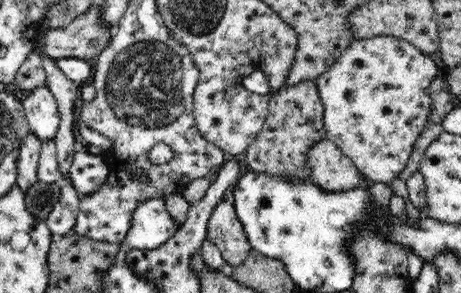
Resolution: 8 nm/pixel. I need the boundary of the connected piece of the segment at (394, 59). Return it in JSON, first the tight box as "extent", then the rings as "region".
{"extent":[314,36,442,184],"region":[[[375,36],[353,41],[314,83],[323,101],[326,138],[334,142],[372,182],[390,184],[405,170],[417,138],[427,128],[431,114],[430,82],[442,74],[435,56],[423,55],[406,40]]]}

